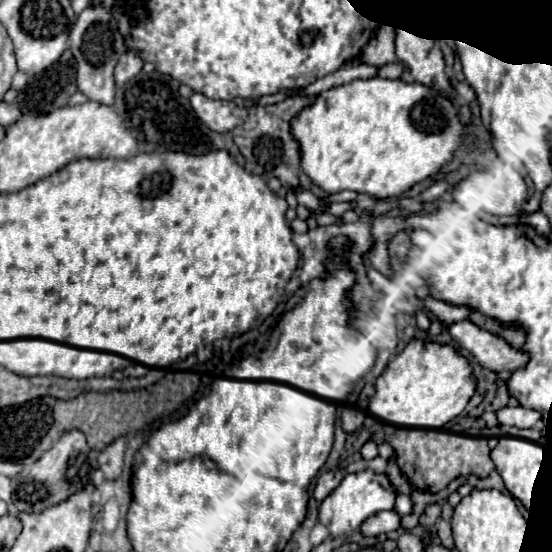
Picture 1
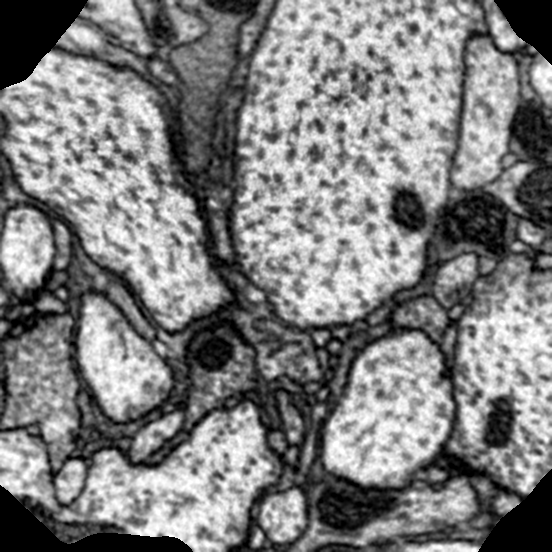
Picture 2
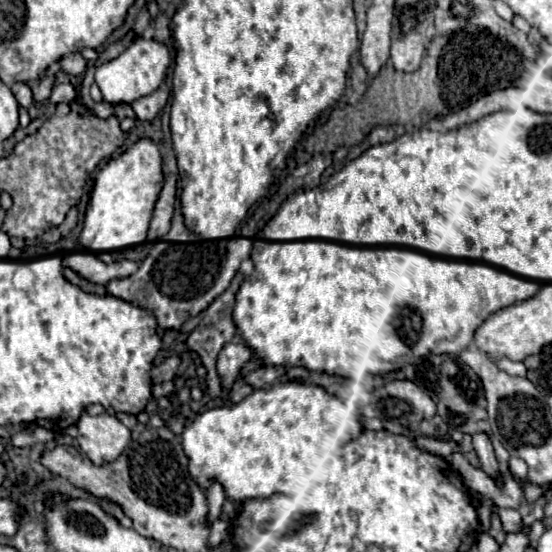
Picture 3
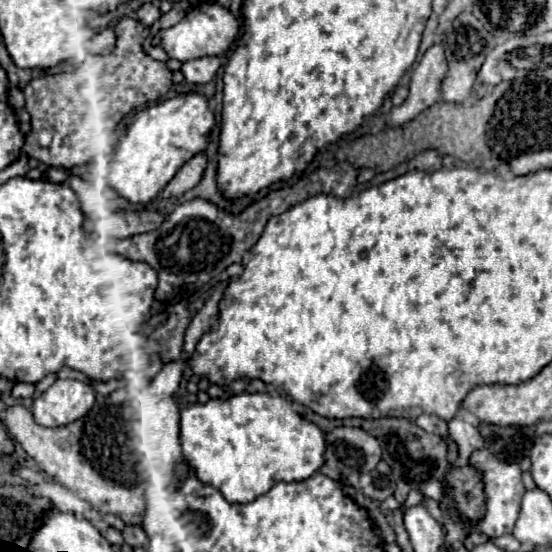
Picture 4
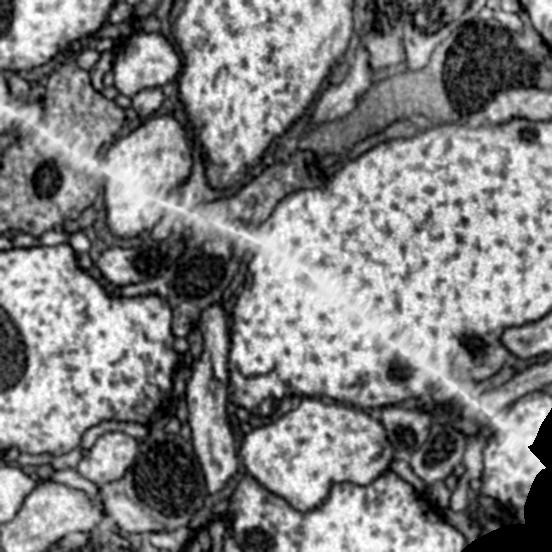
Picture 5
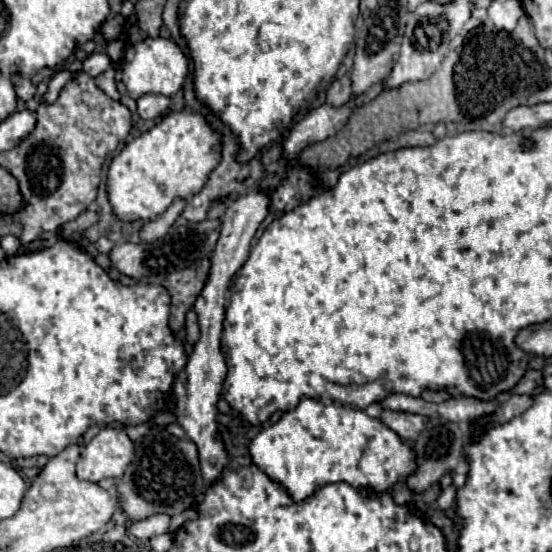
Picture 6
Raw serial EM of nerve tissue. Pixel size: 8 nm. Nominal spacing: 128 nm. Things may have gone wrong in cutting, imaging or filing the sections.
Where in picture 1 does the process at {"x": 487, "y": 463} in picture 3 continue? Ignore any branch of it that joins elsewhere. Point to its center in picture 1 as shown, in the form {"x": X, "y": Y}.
{"x": 130, "y": 62}

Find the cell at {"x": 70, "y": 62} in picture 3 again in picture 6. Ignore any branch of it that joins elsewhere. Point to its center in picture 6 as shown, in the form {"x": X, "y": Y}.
{"x": 95, "y": 65}

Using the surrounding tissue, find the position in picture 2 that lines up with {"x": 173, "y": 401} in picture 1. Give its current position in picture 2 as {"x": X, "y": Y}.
{"x": 184, "y": 141}

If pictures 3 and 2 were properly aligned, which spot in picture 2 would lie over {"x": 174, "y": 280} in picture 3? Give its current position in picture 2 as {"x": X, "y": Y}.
{"x": 216, "y": 356}

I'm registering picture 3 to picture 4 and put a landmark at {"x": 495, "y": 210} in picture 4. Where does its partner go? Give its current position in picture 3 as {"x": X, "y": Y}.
{"x": 464, "y": 174}

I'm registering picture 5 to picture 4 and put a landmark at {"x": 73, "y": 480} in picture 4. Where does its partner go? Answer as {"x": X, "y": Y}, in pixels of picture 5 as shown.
{"x": 137, "y": 525}

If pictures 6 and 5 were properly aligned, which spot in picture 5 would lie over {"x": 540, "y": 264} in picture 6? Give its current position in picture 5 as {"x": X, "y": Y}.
{"x": 535, "y": 261}

